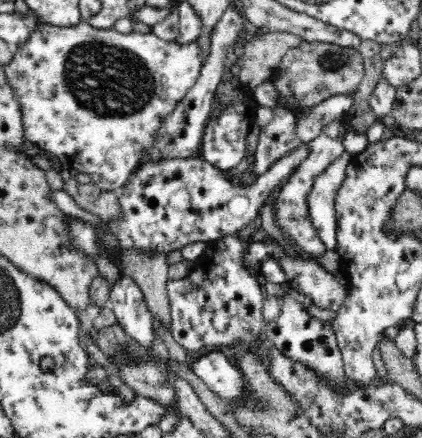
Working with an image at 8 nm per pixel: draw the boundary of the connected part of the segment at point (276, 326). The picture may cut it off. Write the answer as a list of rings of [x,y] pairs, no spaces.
[[[288,281],[285,285],[287,285],[287,288],[281,296],[267,296],[264,300],[263,314],[268,337],[287,356],[299,358],[299,360],[307,362],[307,365],[321,369],[333,381],[347,379],[344,374],[341,348],[333,325],[323,322],[321,318],[317,318],[313,314],[309,314],[307,308],[314,304],[311,294],[305,293],[293,282]]]

